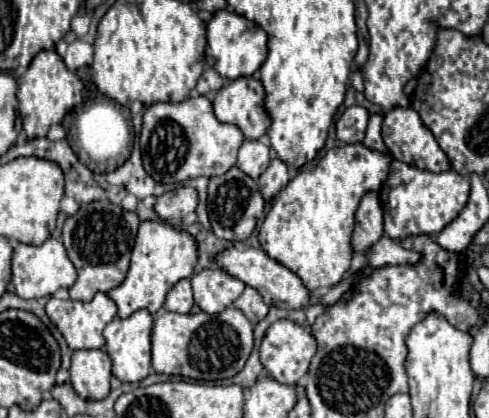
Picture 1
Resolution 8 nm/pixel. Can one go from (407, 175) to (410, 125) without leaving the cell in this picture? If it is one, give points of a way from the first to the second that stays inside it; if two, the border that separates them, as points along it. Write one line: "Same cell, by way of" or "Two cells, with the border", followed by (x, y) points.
Two cells, with the border (394, 159), (421, 170), (429, 170), (429, 172), (439, 173), (451, 169)

